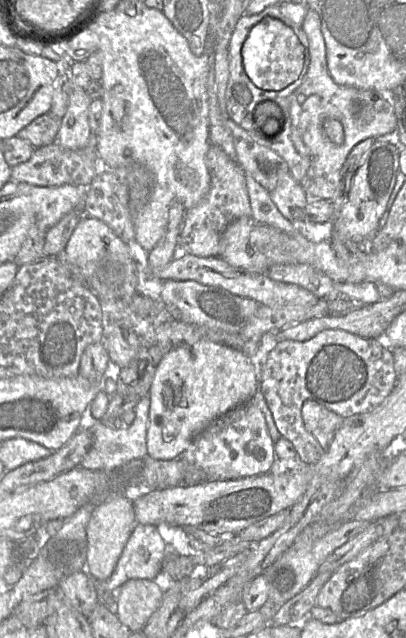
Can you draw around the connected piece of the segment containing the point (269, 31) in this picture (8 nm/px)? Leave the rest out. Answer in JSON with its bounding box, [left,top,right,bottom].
[242,16,304,91]

